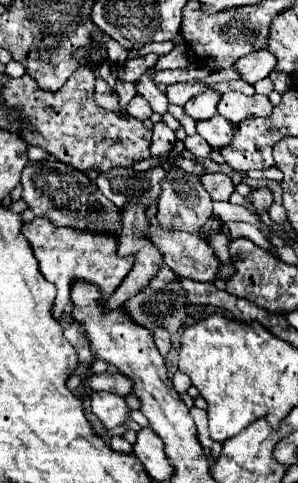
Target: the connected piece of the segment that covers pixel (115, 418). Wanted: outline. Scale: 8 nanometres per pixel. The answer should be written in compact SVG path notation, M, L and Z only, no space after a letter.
M92 393L90 407L106 429L114 429L122 425L128 419L128 411L130 411L124 399L114 393Z

